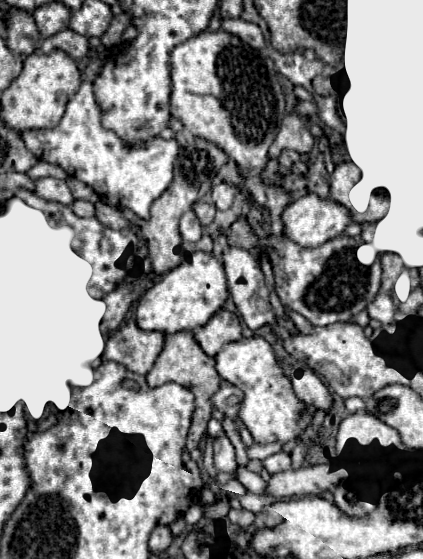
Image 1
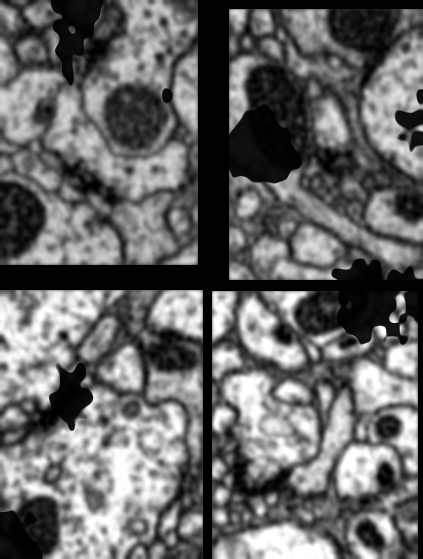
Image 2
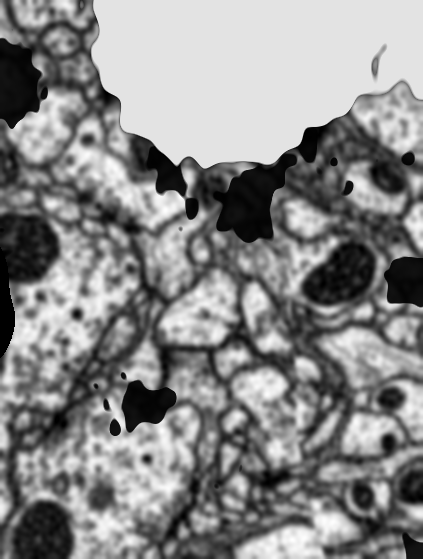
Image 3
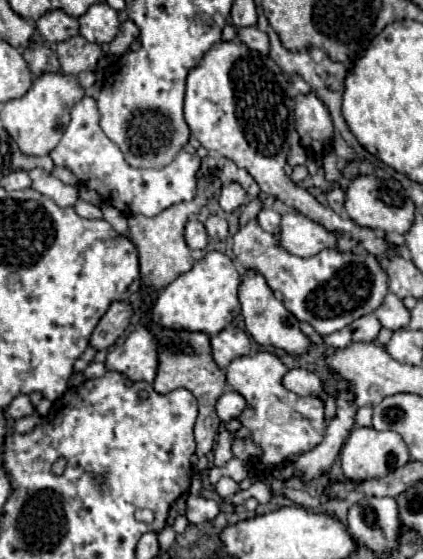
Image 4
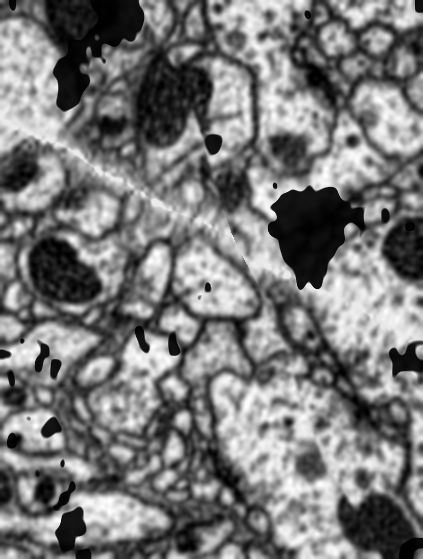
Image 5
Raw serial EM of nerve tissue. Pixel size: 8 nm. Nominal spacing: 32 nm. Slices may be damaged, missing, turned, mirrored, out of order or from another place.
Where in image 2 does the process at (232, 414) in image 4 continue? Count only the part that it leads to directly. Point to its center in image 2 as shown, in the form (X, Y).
(222, 417)

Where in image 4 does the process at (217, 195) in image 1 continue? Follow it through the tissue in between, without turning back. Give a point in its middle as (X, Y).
(233, 196)

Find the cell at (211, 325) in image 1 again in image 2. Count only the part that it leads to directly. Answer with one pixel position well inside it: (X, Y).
(225, 357)

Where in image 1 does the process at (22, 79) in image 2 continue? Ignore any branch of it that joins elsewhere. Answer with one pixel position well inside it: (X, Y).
(36, 101)

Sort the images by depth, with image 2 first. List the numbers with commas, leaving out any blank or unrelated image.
2, 4, 3, 5, 1

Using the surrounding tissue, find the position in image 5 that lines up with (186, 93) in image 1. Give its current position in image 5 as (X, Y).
(240, 114)

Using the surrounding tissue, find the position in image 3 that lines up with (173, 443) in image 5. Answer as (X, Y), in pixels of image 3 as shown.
(238, 474)

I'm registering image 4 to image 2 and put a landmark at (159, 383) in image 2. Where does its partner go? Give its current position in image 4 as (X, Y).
(168, 373)

